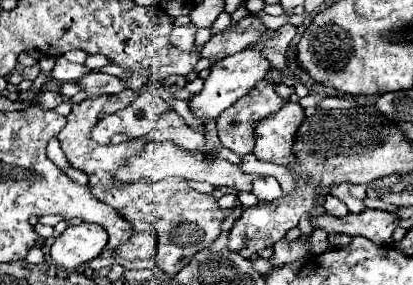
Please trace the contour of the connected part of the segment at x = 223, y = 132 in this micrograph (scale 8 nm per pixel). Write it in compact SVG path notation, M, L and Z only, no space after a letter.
M263 79L255 85L255 89L251 89L251 93L247 93L247 97L241 97L235 105L231 105L231 109L225 109L217 117L217 133L221 143L240 156L252 153L255 121L263 119L267 113L275 113L283 101L285 99L275 93L273 83Z

